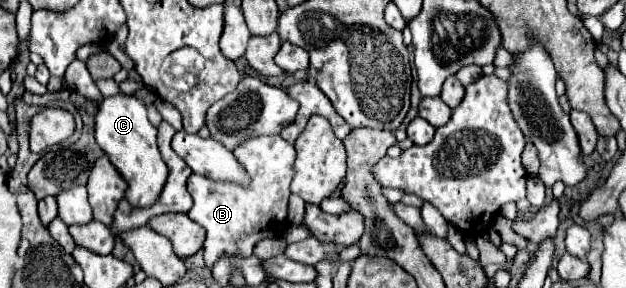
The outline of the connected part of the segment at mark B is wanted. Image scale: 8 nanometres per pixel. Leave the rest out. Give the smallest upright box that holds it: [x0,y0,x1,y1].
[187,135,295,269]

